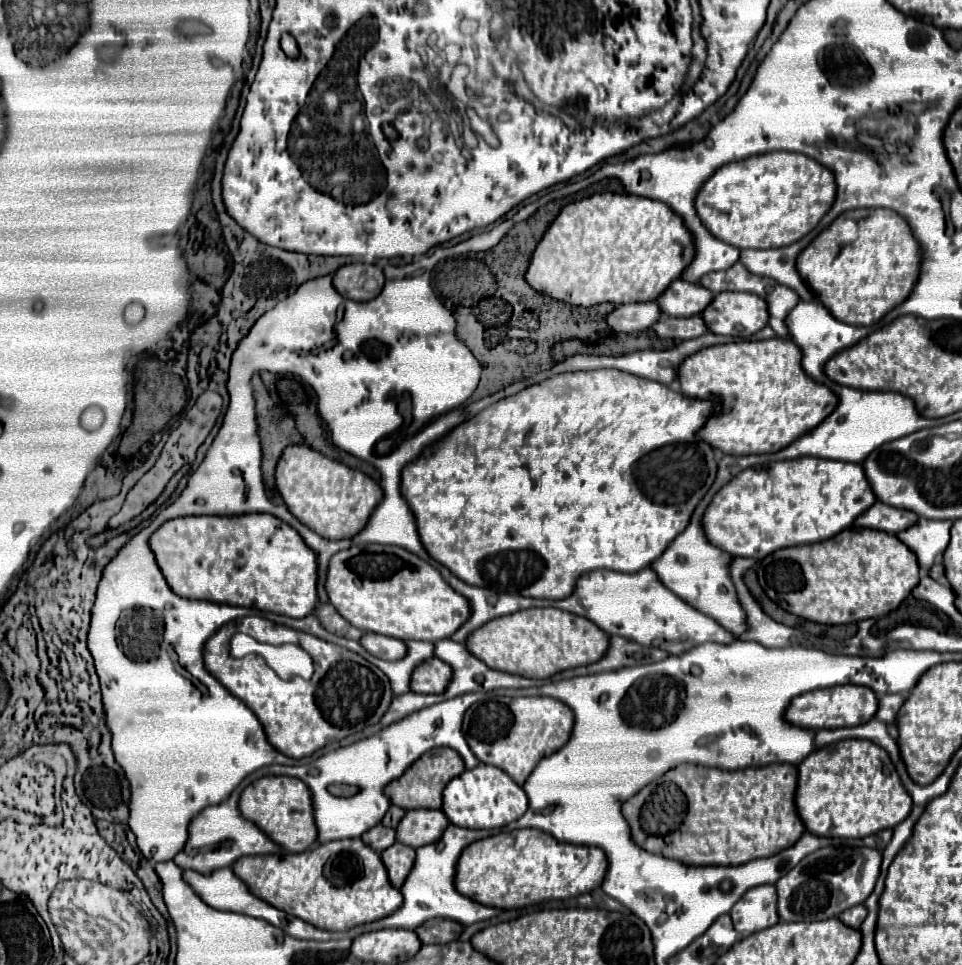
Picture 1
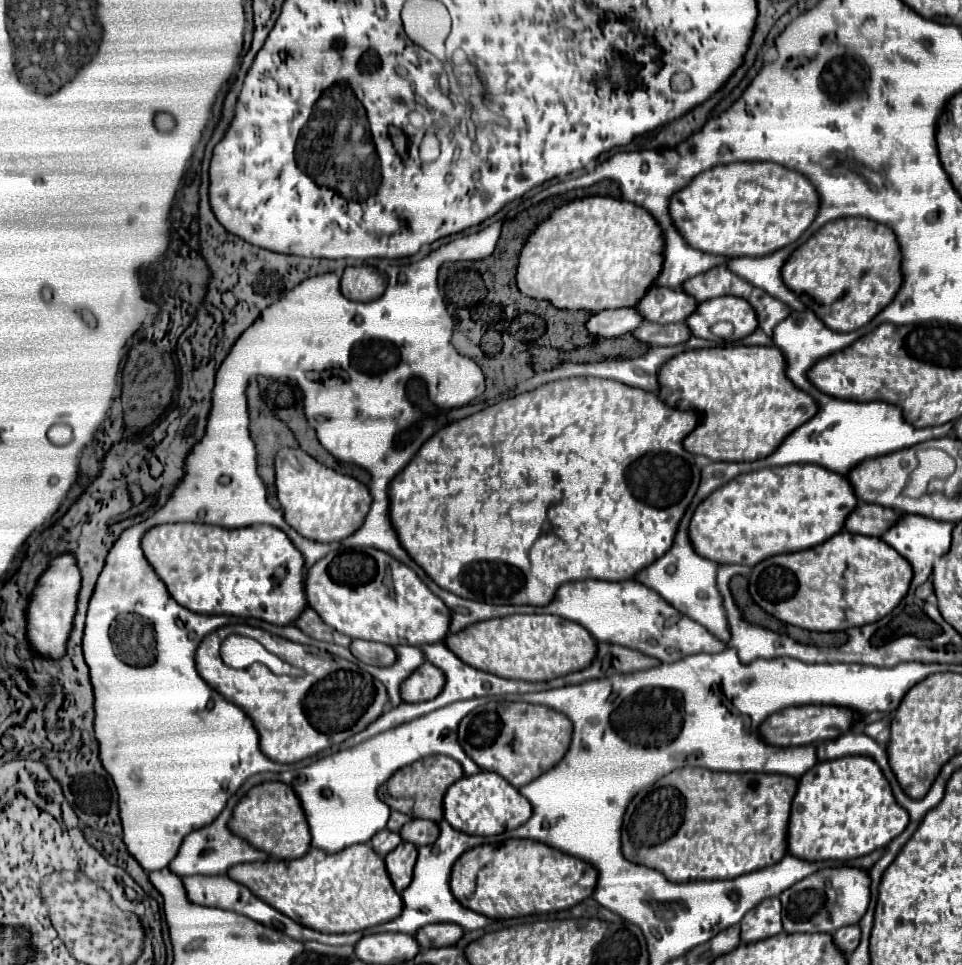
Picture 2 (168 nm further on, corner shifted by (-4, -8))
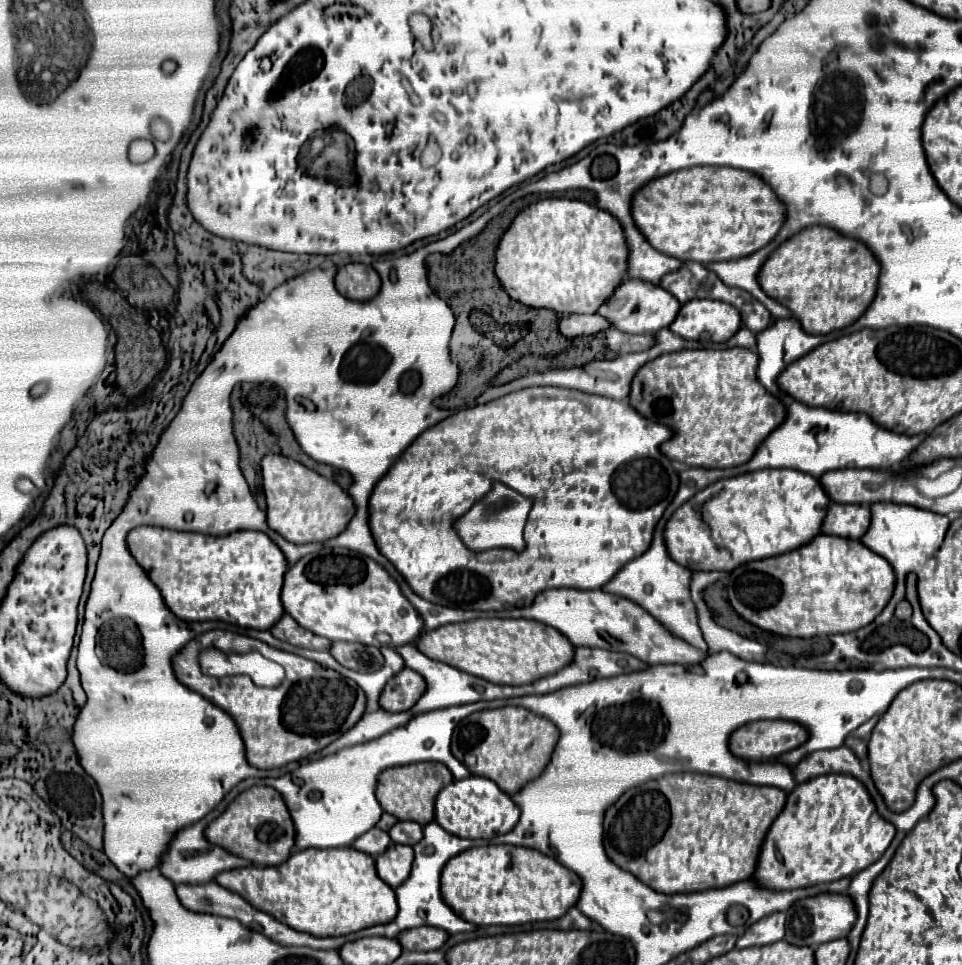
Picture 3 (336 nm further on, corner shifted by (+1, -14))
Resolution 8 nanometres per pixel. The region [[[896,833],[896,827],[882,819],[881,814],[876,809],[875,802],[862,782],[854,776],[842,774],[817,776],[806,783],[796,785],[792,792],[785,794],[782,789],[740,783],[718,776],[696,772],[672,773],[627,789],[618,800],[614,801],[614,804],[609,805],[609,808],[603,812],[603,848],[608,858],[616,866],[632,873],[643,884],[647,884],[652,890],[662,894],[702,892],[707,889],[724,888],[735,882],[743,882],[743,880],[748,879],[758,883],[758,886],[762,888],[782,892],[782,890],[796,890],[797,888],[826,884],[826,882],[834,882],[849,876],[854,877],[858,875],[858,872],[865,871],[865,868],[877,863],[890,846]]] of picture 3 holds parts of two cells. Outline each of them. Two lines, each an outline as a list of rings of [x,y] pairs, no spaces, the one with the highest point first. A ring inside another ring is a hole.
[[[696,772],[667,774],[656,780],[649,780],[645,784],[635,785],[634,788],[627,789],[618,800],[614,801],[614,804],[609,805],[609,808],[603,812],[603,848],[608,858],[616,866],[626,870],[626,872],[632,873],[643,884],[647,884],[652,890],[656,890],[662,894],[692,893],[702,892],[707,889],[724,888],[735,882],[752,879],[752,874],[756,871],[756,861],[758,861],[760,855],[762,842],[772,822],[774,822],[774,819],[783,810],[786,800],[787,794],[782,789],[774,787],[755,786],[754,784],[740,783],[730,779],[727,780],[726,778]]]
[[[829,774],[817,776],[796,785],[787,794],[786,804],[774,819],[762,842],[752,881],[762,888],[782,892],[826,884],[841,878],[854,877],[877,863],[897,833],[896,827],[882,819],[875,802],[861,781],[850,775]]]

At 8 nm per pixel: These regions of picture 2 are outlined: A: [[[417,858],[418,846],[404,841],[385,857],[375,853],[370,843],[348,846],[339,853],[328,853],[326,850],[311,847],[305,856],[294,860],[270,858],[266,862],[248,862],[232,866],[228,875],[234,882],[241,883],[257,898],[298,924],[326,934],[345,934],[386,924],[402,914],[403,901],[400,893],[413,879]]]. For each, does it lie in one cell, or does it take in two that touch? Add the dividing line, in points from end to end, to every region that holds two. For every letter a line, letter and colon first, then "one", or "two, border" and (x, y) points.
A: two, border (384, 857), (383, 864), (390, 878), (391, 885), (399, 893)

